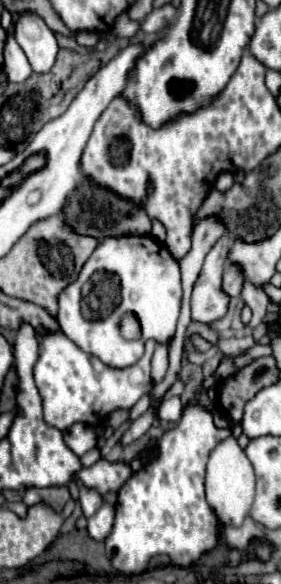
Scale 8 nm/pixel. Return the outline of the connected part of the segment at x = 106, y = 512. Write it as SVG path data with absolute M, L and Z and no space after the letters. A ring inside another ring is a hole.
M104 504L92 518L88 518L88 534L92 540L104 540L112 530L112 518L114 518L114 506Z

